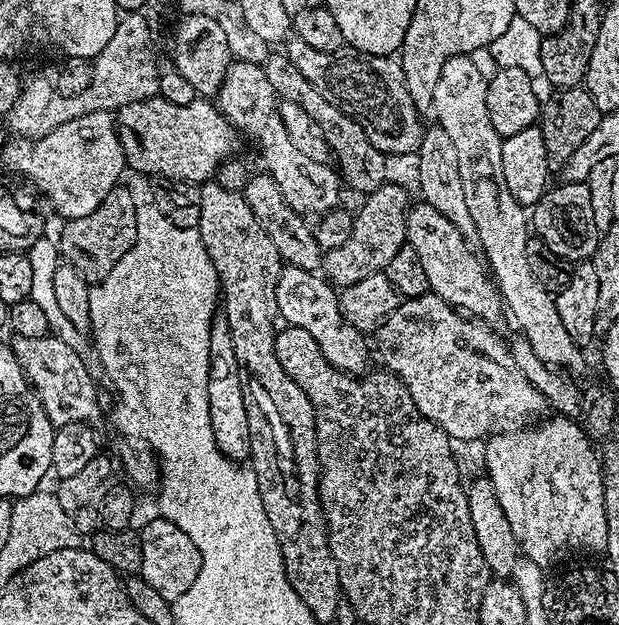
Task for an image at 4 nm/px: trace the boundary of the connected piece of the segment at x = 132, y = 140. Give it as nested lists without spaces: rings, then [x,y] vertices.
[[[156,94],[149,100],[122,105],[118,110],[124,161],[144,172],[147,178],[164,176],[202,185],[214,177],[211,175],[218,170],[219,163],[229,159],[241,141],[240,133],[228,124],[218,107],[203,98],[196,98],[189,106],[173,106],[173,102],[165,102]]]

